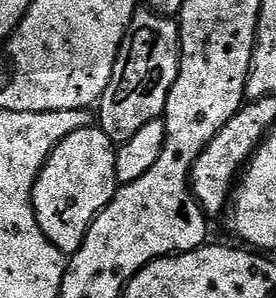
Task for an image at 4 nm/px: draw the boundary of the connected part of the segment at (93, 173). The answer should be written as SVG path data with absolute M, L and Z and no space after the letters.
M98 128L73 130L69 138L62 140L49 154L37 182L33 186L31 201L37 218L37 226L57 250L73 254L85 242L91 223L103 207L115 197L119 179L115 165L116 145Z

